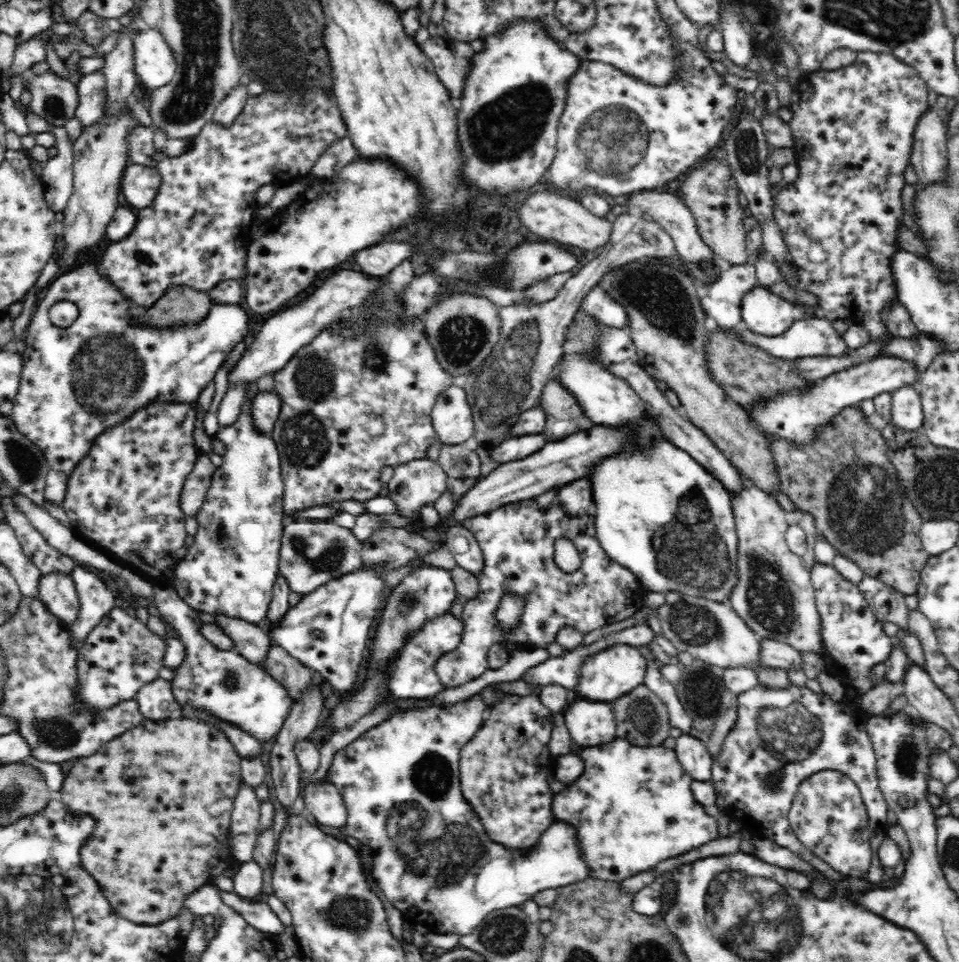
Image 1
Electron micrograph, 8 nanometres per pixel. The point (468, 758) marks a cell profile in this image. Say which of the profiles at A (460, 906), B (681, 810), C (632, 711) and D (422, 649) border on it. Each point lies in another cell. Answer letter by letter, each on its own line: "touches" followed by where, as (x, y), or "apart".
A: touches (475, 812)
B: touches (551, 808)
C: apart
D: apart

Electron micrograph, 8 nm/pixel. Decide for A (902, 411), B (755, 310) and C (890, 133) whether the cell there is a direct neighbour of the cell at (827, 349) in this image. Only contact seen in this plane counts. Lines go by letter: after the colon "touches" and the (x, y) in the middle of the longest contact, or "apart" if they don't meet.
A: apart
B: touches (773, 336)
C: touches (825, 318)

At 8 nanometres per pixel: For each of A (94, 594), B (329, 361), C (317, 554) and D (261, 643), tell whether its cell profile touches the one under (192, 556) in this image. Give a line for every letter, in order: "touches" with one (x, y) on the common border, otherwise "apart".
A: apart
B: touches (281, 475)
C: touches (280, 546)
D: touches (235, 617)

